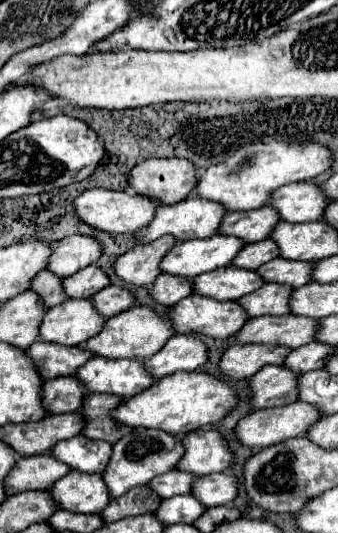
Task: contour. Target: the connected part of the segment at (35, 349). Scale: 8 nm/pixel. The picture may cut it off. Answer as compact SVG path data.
M37 340L27 350L27 354L33 358L35 366L39 368L39 372L45 380L75 374L89 358L93 358L93 352L83 350L79 346L49 344L49 342L41 342L41 340Z

